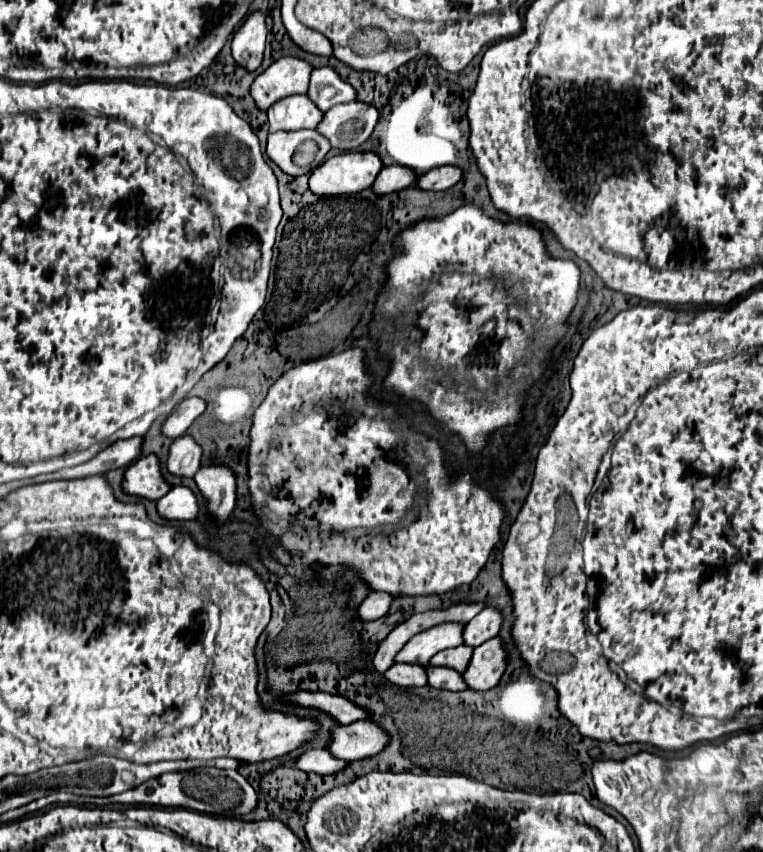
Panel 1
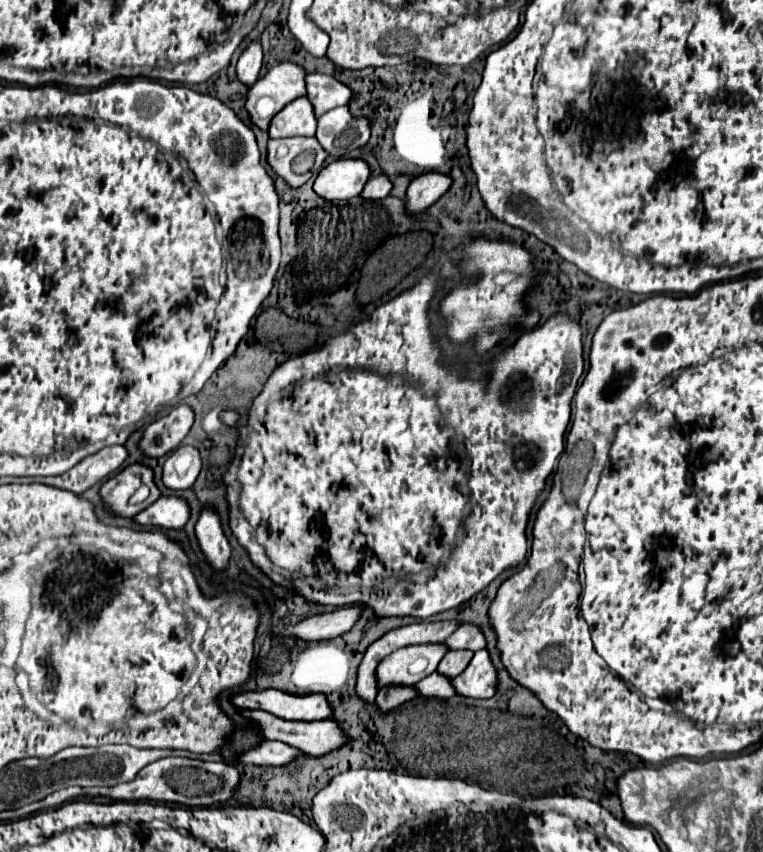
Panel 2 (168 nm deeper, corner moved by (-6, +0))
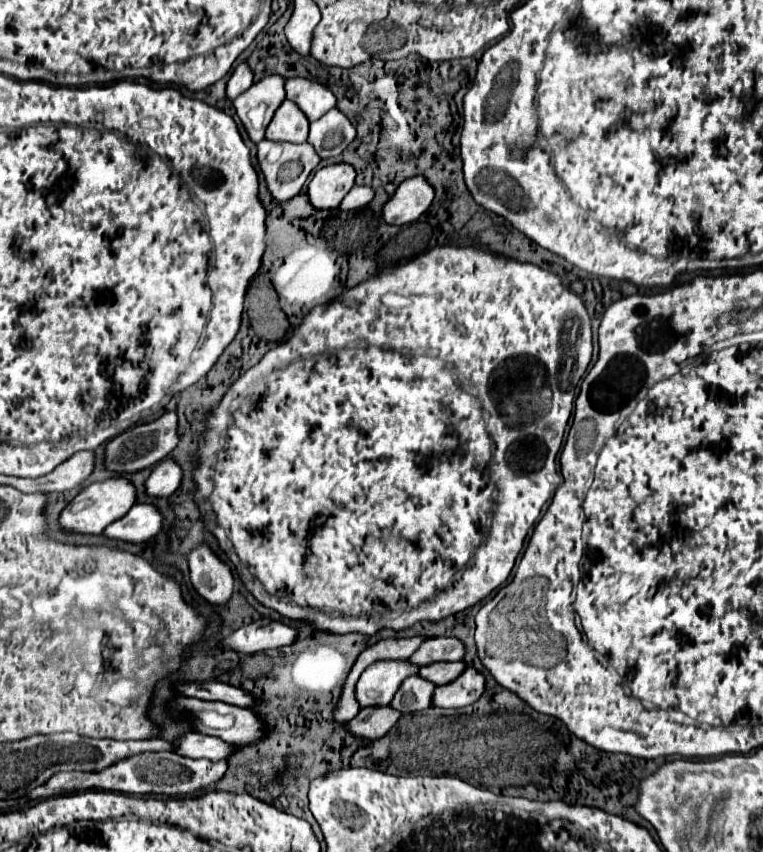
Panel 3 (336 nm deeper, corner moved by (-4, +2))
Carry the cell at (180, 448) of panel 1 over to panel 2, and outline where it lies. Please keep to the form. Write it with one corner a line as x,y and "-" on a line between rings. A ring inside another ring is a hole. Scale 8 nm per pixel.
180,445
166,459
164,463
166,475
162,475
162,481
168,489
174,489
174,491
188,489
194,485
200,469
202,469
202,461
200,461
198,449
192,445

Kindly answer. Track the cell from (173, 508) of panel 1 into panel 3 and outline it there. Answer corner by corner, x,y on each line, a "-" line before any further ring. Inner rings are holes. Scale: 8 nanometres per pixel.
134,505
120,521
110,523
102,535
124,543
144,543
162,529
162,515
154,505

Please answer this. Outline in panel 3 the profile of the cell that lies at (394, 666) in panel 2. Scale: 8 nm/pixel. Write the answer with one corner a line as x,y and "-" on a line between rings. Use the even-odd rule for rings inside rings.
378,661
370,665
356,683
356,701
360,709
390,705
400,681
416,673
418,667
408,665
408,661

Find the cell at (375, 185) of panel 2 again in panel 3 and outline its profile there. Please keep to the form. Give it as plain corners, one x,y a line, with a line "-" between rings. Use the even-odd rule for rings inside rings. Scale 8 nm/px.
354,185
350,189
350,193
342,199
342,203
338,205
338,211
356,211
360,207
366,207
374,197
372,187
362,187
362,185

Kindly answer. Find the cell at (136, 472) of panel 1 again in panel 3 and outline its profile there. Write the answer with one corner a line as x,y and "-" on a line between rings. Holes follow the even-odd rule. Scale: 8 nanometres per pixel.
108,479
102,483
92,483
90,487
84,487
60,513
58,523
64,533
82,533
82,535
100,535
106,525
112,521
124,517
128,509
134,505
136,489
126,479

